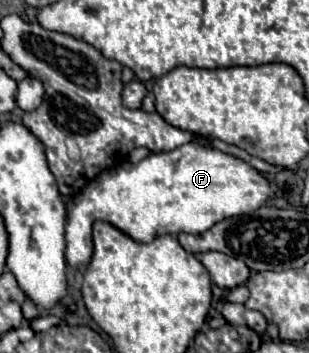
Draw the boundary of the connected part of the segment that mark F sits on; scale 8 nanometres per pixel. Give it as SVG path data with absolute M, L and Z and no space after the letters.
M197 142L151 154L137 164L123 162L101 172L67 202L65 258L73 268L91 260L91 226L95 220L105 220L141 243L165 234L201 234L229 216L255 212L267 204L273 188L275 184L245 160Z

